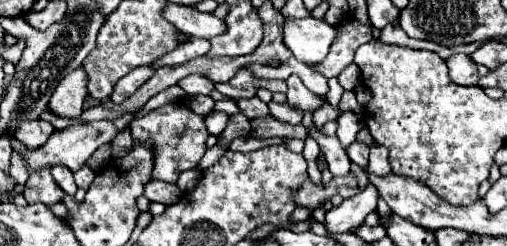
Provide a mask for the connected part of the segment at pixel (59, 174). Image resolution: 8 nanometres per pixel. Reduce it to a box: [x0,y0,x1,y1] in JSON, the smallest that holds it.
[52,166,78,196]

